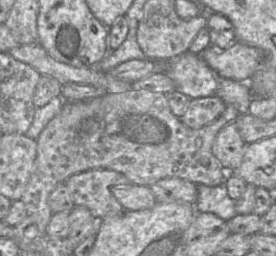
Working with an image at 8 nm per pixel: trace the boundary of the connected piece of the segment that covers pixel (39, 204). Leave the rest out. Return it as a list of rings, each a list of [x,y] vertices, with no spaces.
[[[131,89],[130,91],[127,91],[125,93],[106,94],[102,99],[95,101],[66,102],[59,114],[47,124],[47,126],[41,132],[40,136],[37,138],[37,157],[33,167],[33,173],[31,174],[30,181],[28,183],[26,191],[21,198],[21,201],[25,203],[28,210],[28,215],[33,213],[35,215],[39,215],[39,217],[42,218],[42,223],[44,224],[44,226],[46,226],[49,224],[50,219],[53,215],[48,205],[48,197],[55,189],[55,187],[59,183],[65,182],[72,175],[93,169],[109,169],[117,171],[125,175],[132,184],[147,187],[150,187],[158,180],[173,177],[187,180],[189,182],[195,183],[196,185],[204,184],[207,186],[218,186],[225,184],[228,172],[221,166],[219,160],[213,154],[213,142],[219,131],[228,123],[235,121],[239,115],[240,114],[238,110],[234,106],[227,105],[225,111],[216,120],[202,128],[192,129],[184,125],[181,119],[172,113],[168,103],[167,94],[155,93],[147,90]]]

